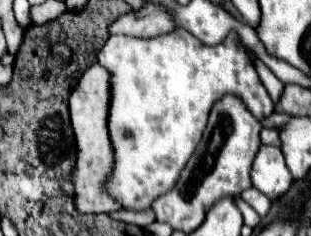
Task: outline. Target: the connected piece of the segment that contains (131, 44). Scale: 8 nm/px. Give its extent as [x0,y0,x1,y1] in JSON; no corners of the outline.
[97,27,273,211]

